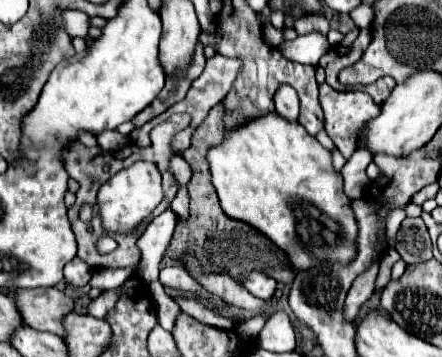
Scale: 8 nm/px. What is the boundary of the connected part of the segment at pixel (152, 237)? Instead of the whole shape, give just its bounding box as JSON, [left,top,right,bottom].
[136,210,178,284]

